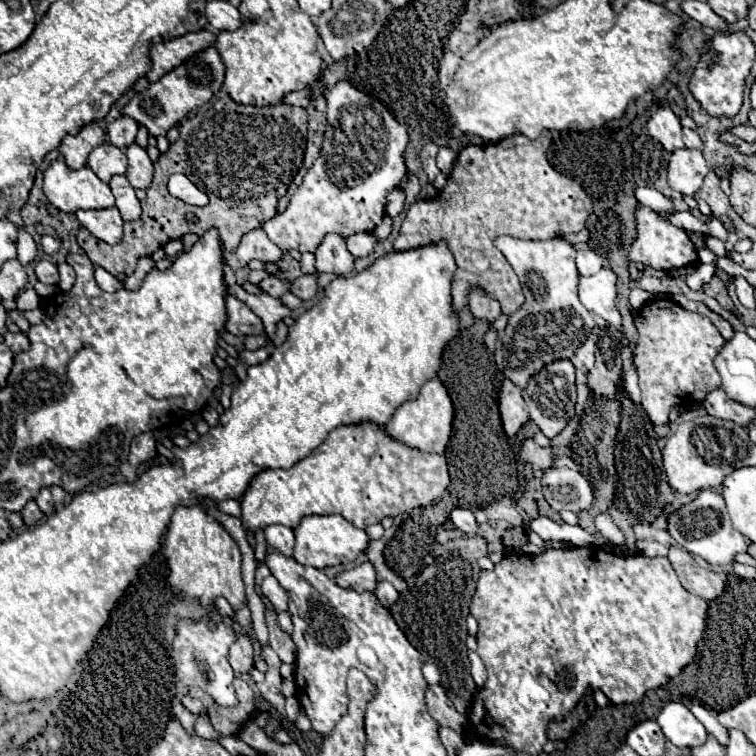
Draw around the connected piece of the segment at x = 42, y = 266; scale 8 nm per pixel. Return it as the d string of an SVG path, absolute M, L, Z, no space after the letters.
M38 260L38 262L34 264L34 274L36 274L36 278L38 278L40 282L44 282L44 284L58 284L58 270L56 270L56 266L54 266L52 262L48 262L48 260Z

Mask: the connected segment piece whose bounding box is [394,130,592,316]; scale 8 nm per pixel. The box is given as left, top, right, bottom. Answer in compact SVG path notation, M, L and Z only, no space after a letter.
M546 130L536 140L522 140L518 136L514 144L468 144L458 152L442 192L436 198L410 206L394 240L394 250L408 250L446 238L458 266L452 280L456 310L468 304L468 294L474 286L498 300L506 316L512 316L522 306L520 280L506 264L506 258L492 246L492 238L508 234L526 240L546 240L558 234L580 232L586 226L592 200L582 186L550 166L546 158L550 142L552 134Z

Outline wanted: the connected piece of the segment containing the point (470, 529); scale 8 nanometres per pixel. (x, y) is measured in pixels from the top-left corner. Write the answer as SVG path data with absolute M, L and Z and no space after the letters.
M454 508L454 510L450 512L450 520L452 520L452 524L454 524L458 530L462 530L462 532L466 532L466 534L474 534L474 532L476 532L474 514L472 514L470 510L466 510L466 508Z

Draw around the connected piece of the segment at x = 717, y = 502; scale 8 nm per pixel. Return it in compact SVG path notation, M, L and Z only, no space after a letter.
M702 490L692 502L684 504L682 508L678 508L676 512L668 514L666 518L668 526L666 532L682 546L686 548L690 554L704 558L708 564L712 566L726 566L734 562L734 556L738 552L746 552L746 538L744 534L740 534L728 516L724 498L718 492L712 490Z

